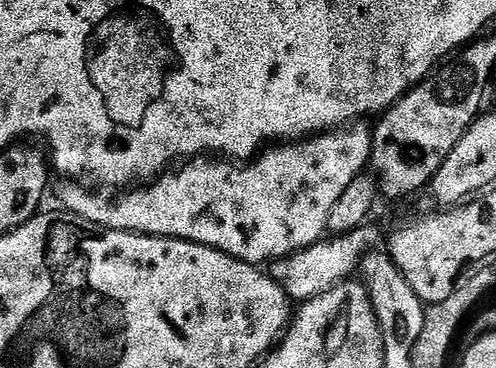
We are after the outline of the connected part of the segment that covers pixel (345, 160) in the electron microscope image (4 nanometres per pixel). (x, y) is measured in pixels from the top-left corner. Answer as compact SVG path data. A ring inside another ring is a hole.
M349 123L327 133L276 143L247 163L201 155L161 173L143 187L132 187L119 195L105 195L93 191L79 180L64 179L56 189L56 197L67 212L102 229L145 233L151 237L177 237L260 267L302 251L328 233L328 220L330 211L334 211L334 203L338 203L338 199L342 199L342 191L346 191L346 187L350 187L350 183L354 183L354 179L369 168L372 159L372 129L364 125L367 124Z

